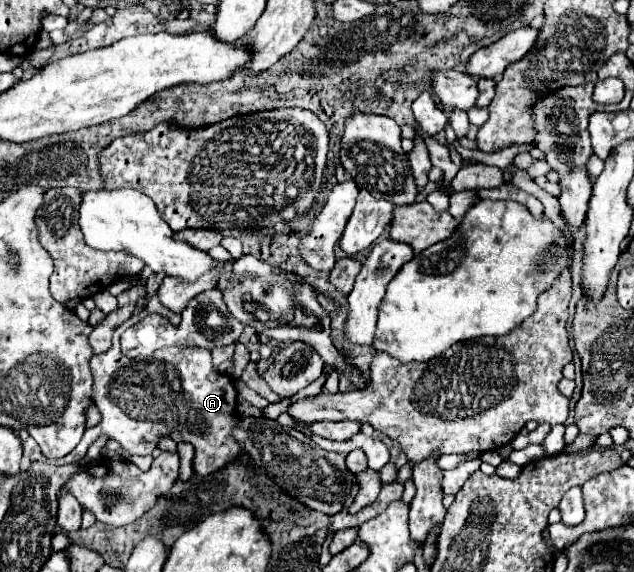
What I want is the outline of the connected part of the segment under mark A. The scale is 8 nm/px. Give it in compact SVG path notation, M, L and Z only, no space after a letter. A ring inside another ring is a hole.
M152 297L144 303L144 309L124 321L114 333L114 345L110 351L102 353L102 361L92 361L94 371L94 403L102 413L102 421L94 429L86 429L78 447L62 459L46 459L34 439L24 441L24 457L30 461L48 461L48 463L78 463L88 447L100 437L106 435L122 445L132 455L148 455L158 447L158 439L172 437L176 443L188 441L194 447L194 473L212 475L224 469L228 463L238 461L242 447L232 435L234 425L240 417L236 411L236 387L230 375L214 371L210 351L206 349L184 349L184 347L164 347L154 351L150 357L130 359L120 351L120 335L134 323L138 323L147 314L157 313L170 319L172 325L178 325L180 315L166 309L158 297Z

